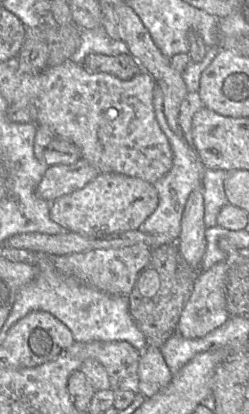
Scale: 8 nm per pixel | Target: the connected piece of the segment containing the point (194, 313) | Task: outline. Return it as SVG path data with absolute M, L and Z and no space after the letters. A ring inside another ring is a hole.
M225 261L216 263L208 270L198 272L190 297L177 323L176 333L188 339L201 338L229 319L225 292L226 272Z

